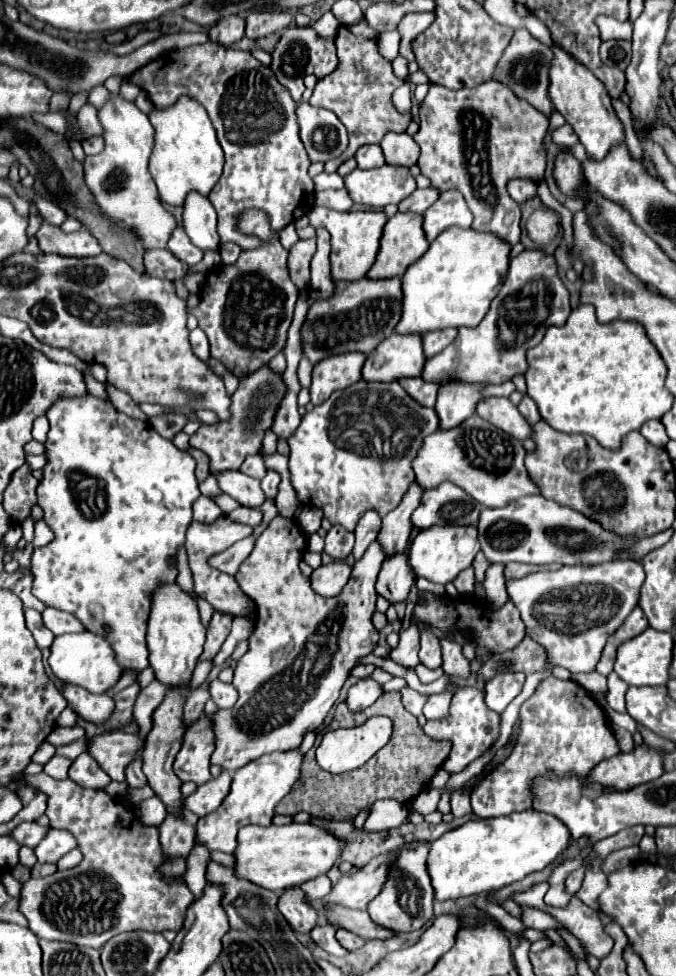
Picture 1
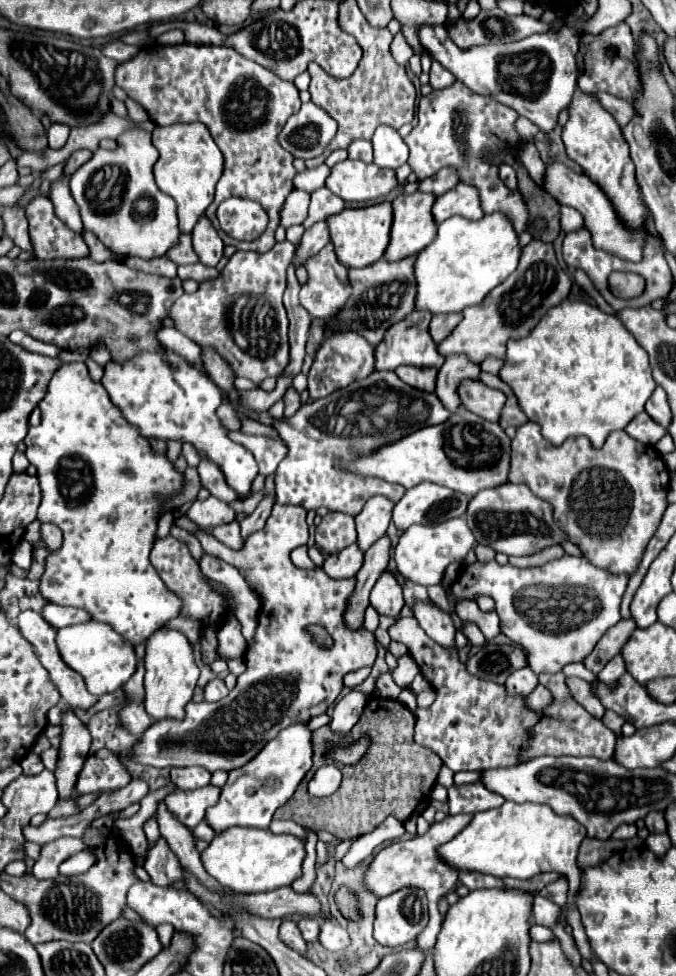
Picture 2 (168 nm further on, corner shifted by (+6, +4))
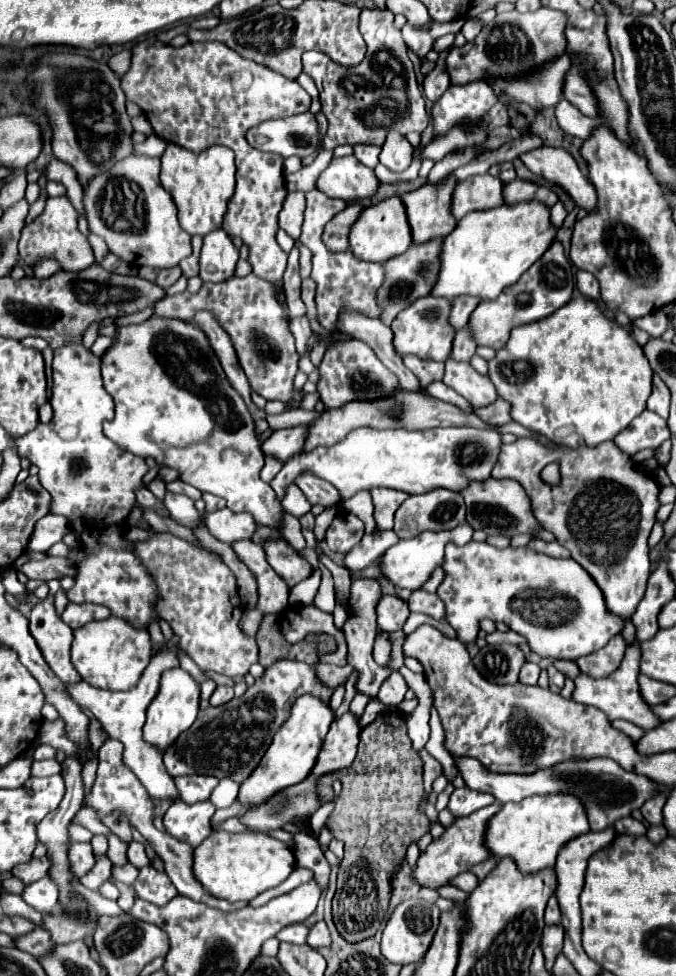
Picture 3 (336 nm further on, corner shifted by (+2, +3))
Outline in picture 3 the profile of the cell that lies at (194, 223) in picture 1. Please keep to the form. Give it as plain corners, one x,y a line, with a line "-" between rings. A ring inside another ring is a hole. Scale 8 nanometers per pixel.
222,229
206,235
200,255
200,279
220,283
234,277
238,259
240,249

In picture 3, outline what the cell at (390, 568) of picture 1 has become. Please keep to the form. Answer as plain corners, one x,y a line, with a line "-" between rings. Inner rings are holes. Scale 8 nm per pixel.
384,595
378,605
376,605
376,615
378,615
378,629
392,633
402,629
404,621
408,619
408,605
400,597
394,595

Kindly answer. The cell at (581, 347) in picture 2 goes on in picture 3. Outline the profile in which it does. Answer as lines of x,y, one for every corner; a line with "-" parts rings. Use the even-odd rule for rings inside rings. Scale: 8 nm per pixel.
574,297
562,309
546,319
520,325
512,331
508,343
488,361
488,379
496,387
498,397
508,401
512,421
548,437
550,441
576,449
580,443
596,447
614,439
646,409
646,399
652,393
652,369
642,347
634,337
608,319
588,297

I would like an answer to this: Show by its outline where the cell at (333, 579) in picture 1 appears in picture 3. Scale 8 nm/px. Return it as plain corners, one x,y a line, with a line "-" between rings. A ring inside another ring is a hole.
376,529
370,535
364,535
362,541
346,555
346,569
360,571
374,563
388,547
398,543
398,535
394,531

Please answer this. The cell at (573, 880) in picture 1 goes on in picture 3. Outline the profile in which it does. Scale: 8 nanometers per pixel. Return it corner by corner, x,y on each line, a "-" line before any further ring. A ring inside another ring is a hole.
552,897
552,899
548,901
544,921
546,921
546,925
556,925
556,923
560,923
560,909
558,909
558,901
556,901
556,897

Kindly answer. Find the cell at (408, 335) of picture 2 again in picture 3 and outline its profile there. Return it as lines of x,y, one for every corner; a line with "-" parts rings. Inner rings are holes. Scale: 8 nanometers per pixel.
420,297
398,313
398,317
392,321
394,329
394,347
398,353
408,355
414,353
420,359
430,359
430,361
446,361
452,353
452,341
456,335
456,329
450,325
450,305
452,301
446,301
446,297

